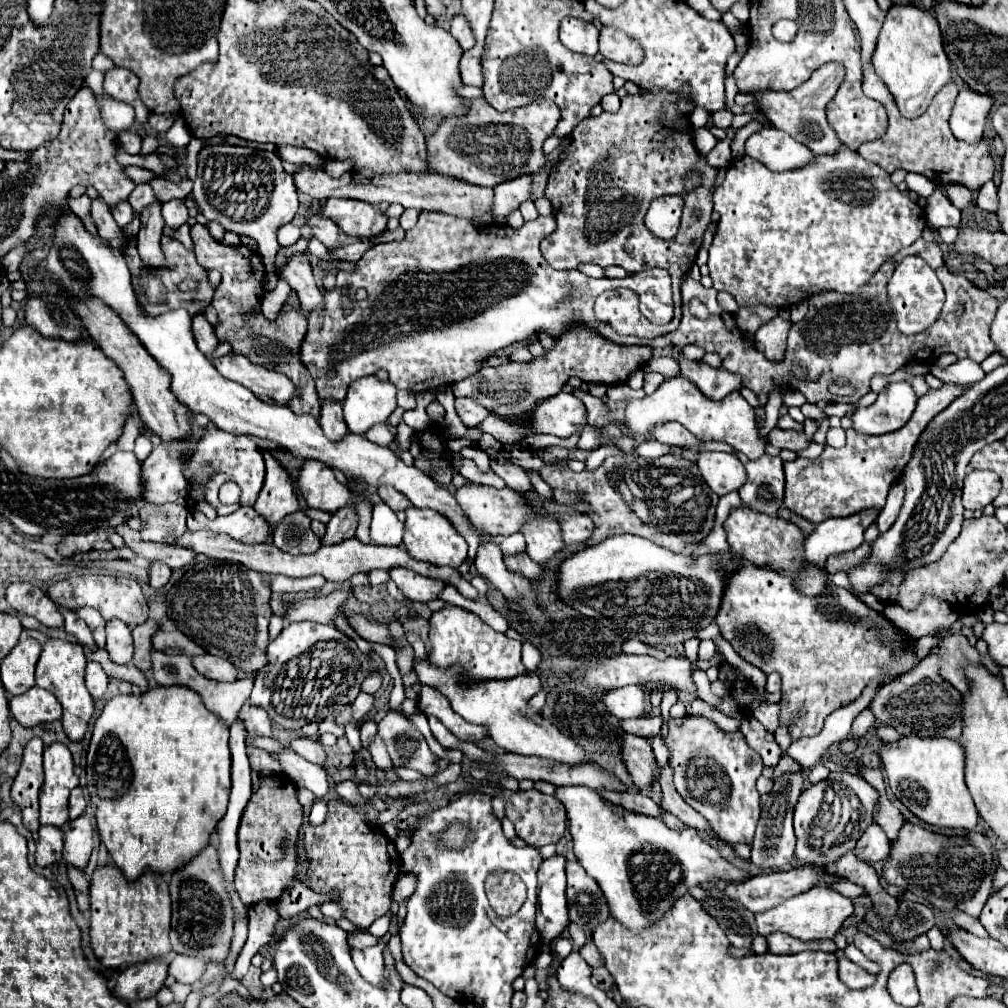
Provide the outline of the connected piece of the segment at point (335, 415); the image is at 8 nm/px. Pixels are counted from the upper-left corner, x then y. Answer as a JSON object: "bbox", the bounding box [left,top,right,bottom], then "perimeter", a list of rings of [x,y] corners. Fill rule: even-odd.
{"bbox":[320,402,348,442],"perimeter":[[[322,402],[322,414],[320,414],[320,426],[330,438],[330,442],[336,442],[338,438],[344,438],[348,434],[346,422],[342,422],[342,404],[340,402]]]}

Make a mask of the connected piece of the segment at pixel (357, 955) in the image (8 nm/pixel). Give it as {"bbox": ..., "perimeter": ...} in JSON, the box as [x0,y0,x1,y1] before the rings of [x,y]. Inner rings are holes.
{"bbox":[350,944,384,986],"perimeter":[[[376,944],[376,946],[364,948],[364,950],[350,948],[350,956],[352,956],[358,972],[362,974],[362,978],[372,982],[372,984],[376,984],[376,986],[384,984],[384,976],[382,976],[382,968],[384,968],[382,948],[384,948],[384,944]]]}

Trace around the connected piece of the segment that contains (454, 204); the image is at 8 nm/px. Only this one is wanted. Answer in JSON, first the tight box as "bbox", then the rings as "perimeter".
{"bbox":[292,166,492,218],"perimeter":[[[300,166],[300,170],[292,176],[298,192],[312,196],[314,200],[326,198],[354,198],[378,206],[380,202],[402,204],[404,208],[418,208],[418,210],[434,210],[444,212],[460,218],[476,218],[490,212],[492,206],[492,188],[474,186],[460,182],[450,176],[442,176],[436,172],[426,174],[382,174],[378,178],[362,178],[362,174],[346,172],[340,178],[332,178],[322,166]]]}

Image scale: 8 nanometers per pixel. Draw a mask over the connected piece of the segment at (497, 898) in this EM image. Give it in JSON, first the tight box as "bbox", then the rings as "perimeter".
{"bbox":[486,870,526,916],"perimeter":[[[498,870],[486,878],[486,894],[496,914],[512,916],[526,900],[526,886],[514,874]]]}

